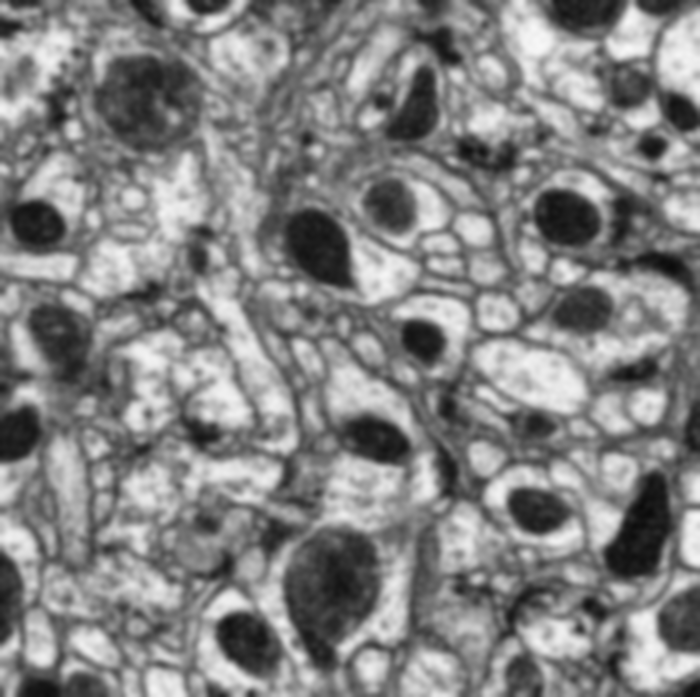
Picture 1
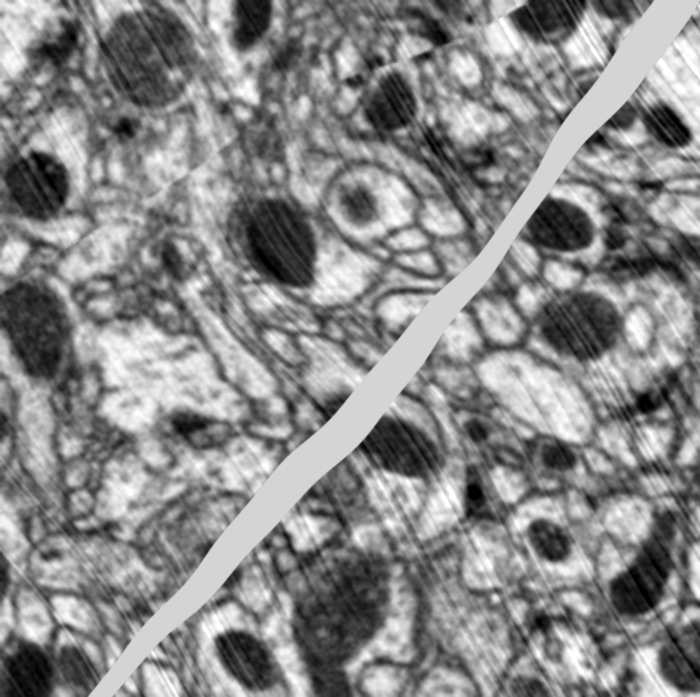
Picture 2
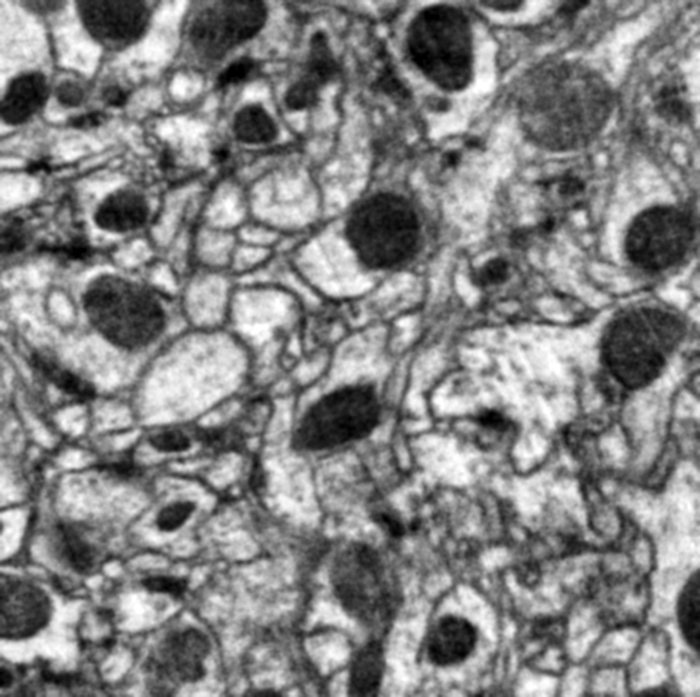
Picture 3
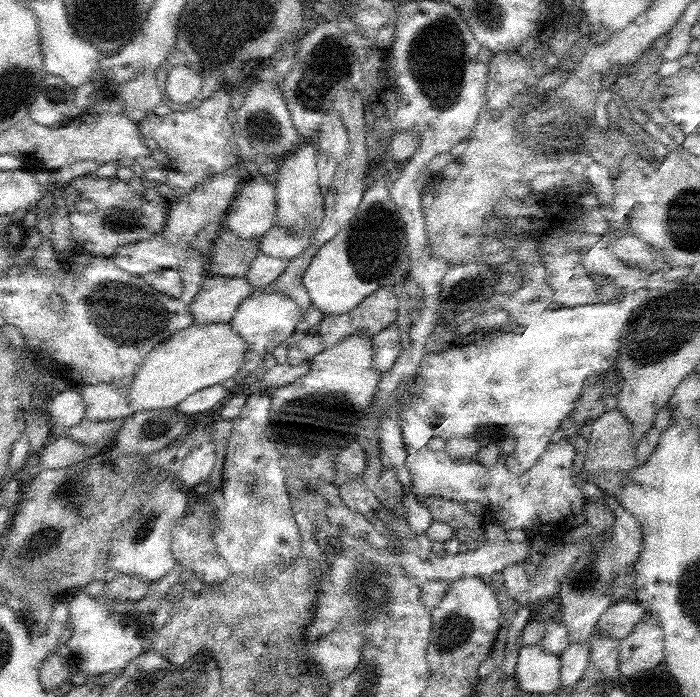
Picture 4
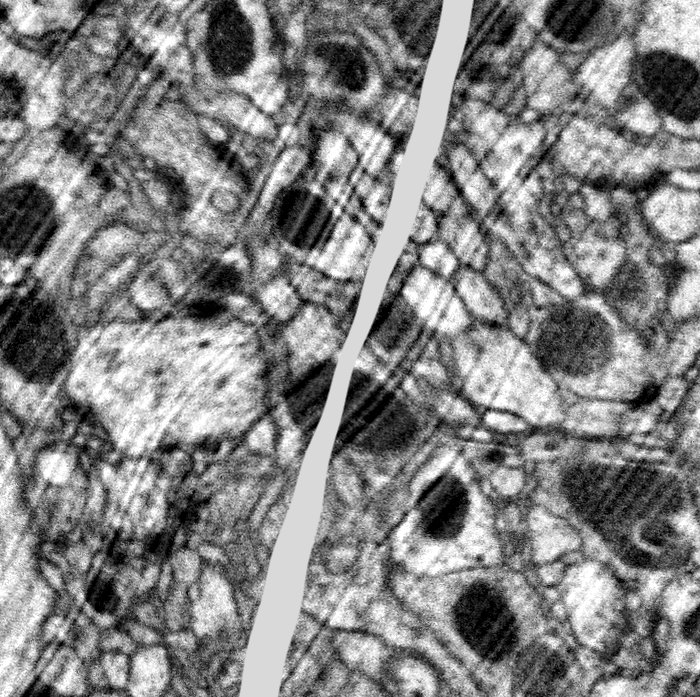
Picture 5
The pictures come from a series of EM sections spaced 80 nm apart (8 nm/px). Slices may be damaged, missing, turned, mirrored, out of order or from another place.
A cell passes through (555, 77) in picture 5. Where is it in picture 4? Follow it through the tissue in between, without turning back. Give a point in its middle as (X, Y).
(140, 96)

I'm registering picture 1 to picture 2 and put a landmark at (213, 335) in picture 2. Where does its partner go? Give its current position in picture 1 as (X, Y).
(237, 339)

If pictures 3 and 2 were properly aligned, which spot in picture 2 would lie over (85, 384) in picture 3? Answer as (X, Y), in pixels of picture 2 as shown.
(630, 404)

